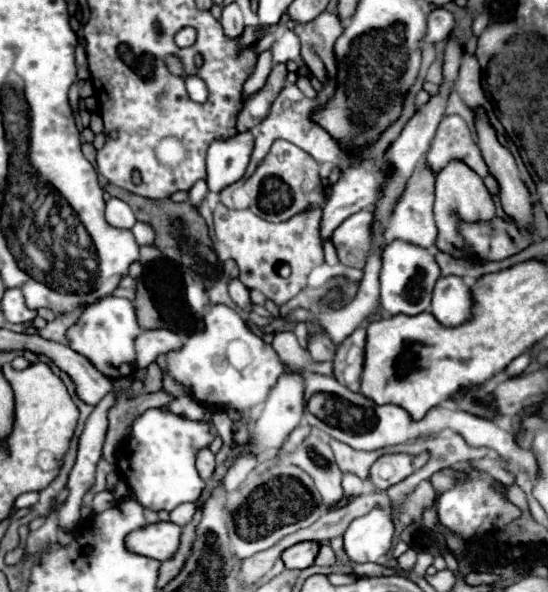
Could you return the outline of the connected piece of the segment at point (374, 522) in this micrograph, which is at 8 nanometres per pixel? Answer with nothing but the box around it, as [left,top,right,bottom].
[344,509,392,563]

